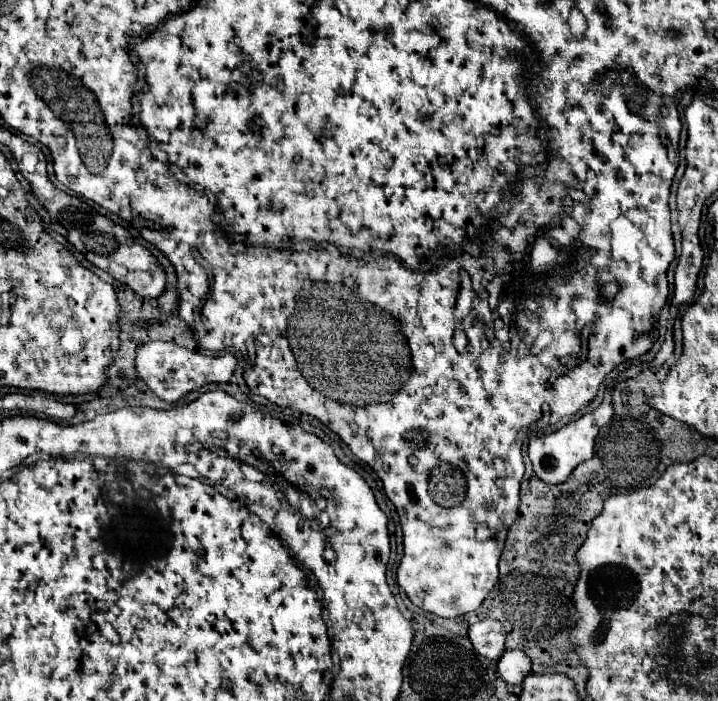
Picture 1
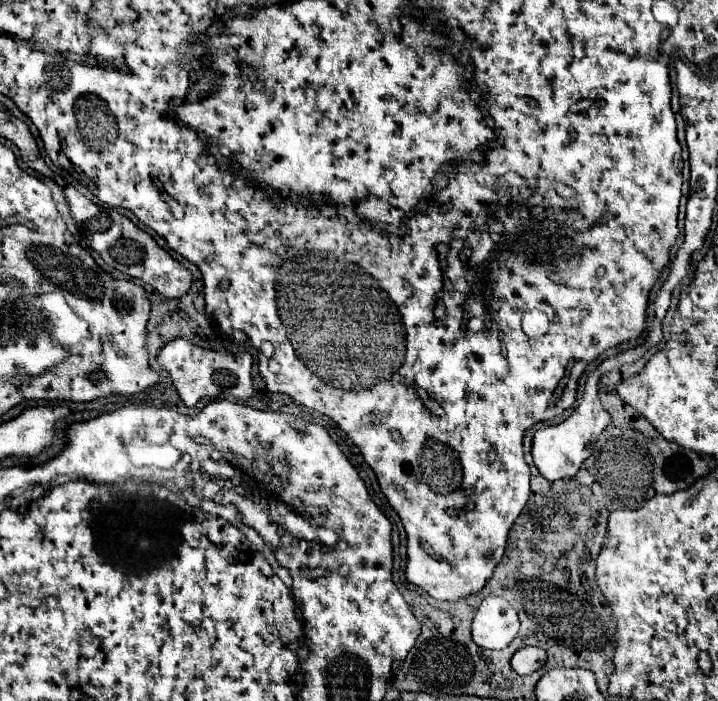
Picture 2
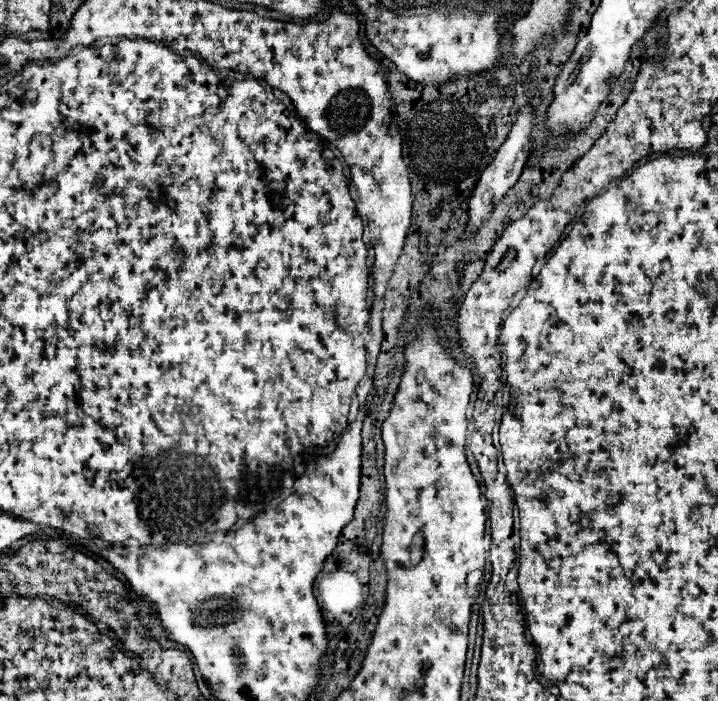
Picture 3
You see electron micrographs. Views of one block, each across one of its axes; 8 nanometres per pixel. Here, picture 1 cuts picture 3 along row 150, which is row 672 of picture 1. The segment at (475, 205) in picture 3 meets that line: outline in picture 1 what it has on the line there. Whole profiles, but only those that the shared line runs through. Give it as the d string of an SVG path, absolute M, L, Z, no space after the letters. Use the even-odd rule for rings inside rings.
M506 650L498 660L498 674L508 684L522 684L522 680L532 672L528 656L520 650Z

